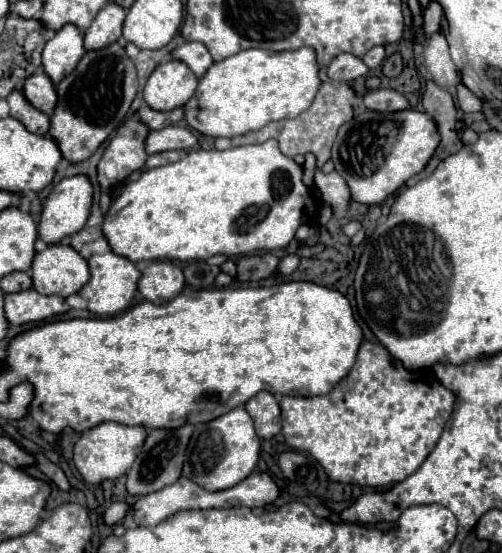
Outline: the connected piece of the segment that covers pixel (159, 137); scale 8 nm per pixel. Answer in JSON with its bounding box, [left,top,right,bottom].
[146,125,198,155]

